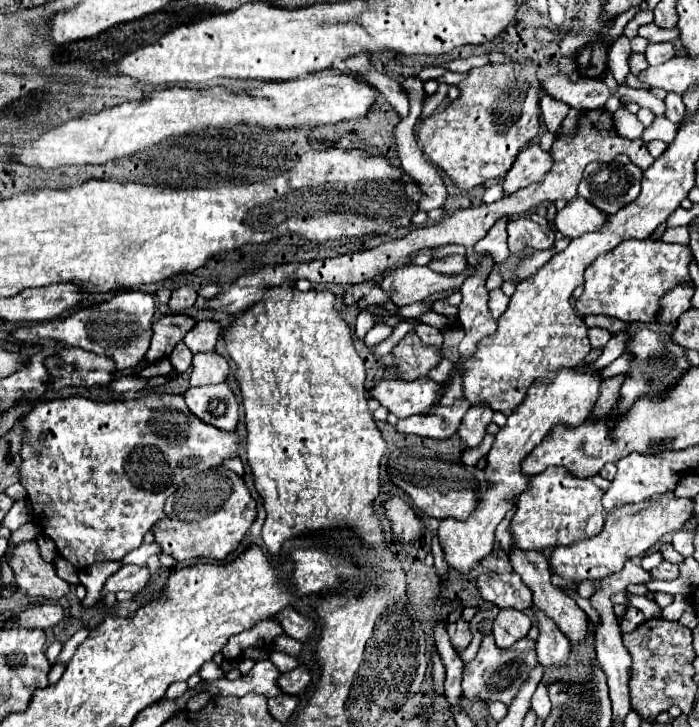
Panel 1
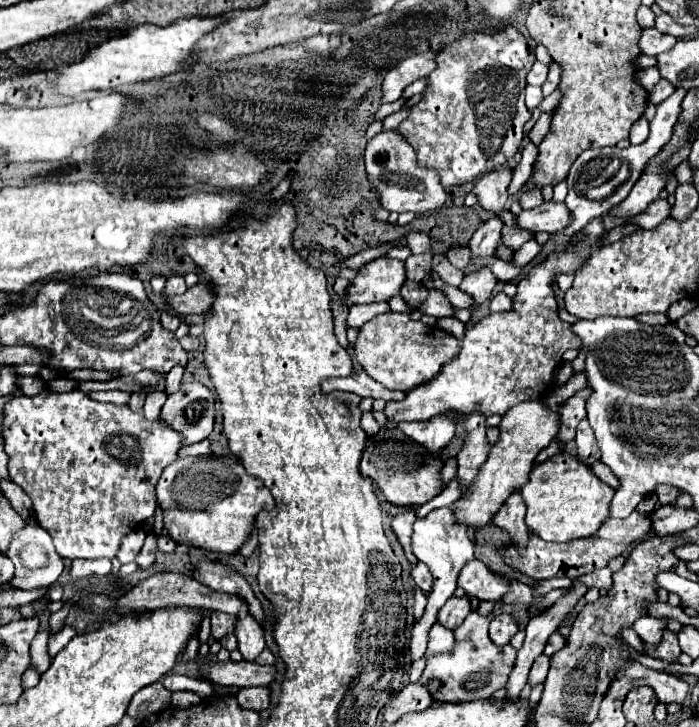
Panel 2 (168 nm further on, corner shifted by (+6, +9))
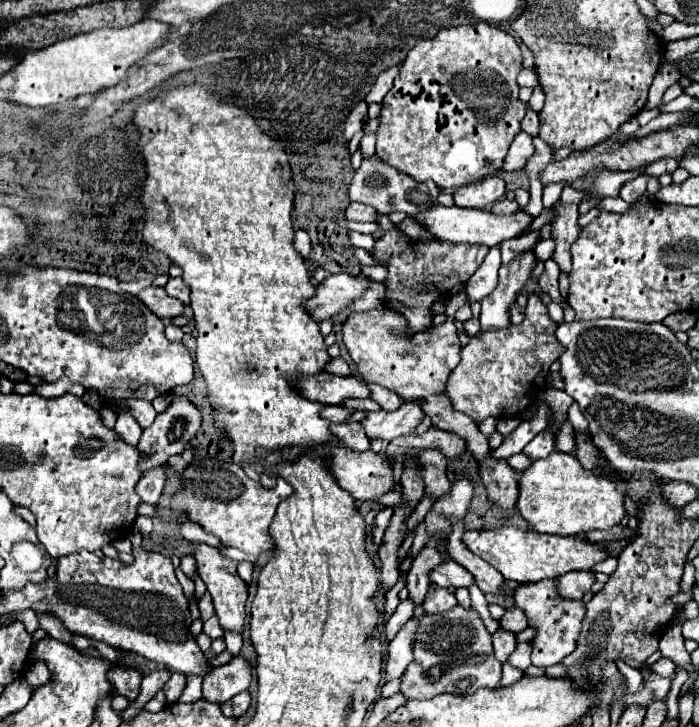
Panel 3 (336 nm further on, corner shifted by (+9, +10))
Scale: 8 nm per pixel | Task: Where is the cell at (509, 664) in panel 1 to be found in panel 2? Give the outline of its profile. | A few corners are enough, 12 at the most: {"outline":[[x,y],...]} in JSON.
{"outline":[[470,612],[454,630],[454,656],[426,660],[436,700],[488,700],[502,690],[516,650],[488,638]]}

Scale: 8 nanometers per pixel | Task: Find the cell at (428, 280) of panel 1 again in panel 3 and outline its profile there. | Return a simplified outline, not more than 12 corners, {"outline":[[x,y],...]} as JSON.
{"outline":[[329,275],[303,307],[315,321],[353,303],[371,279]]}

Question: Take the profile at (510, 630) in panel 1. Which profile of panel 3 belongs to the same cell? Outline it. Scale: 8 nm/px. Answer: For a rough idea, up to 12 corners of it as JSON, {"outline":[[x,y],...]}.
{"outline":[[509,631],[493,635],[495,659],[505,663],[515,651],[517,641]]}

